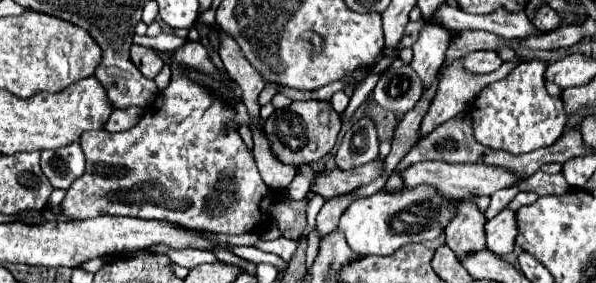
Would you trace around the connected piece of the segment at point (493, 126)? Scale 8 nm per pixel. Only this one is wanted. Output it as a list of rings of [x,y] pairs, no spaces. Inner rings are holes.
[[[523,61],[505,79],[487,85],[469,107],[467,117],[473,121],[473,135],[477,143],[489,149],[509,151],[521,155],[539,147],[549,147],[562,136],[567,115],[561,97],[551,97],[543,85],[545,61]]]

